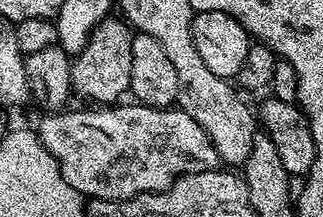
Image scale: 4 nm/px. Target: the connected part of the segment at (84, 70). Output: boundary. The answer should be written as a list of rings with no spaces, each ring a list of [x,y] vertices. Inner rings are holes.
[[[108,16],[91,33],[91,39],[85,44],[80,54],[74,55],[71,63],[71,88],[76,95],[88,98],[91,104],[115,104],[131,88],[133,72],[133,40],[135,34],[132,27],[122,17]]]

